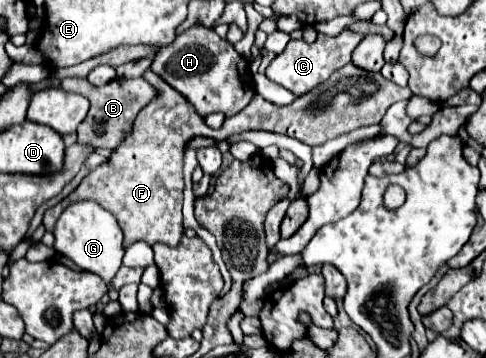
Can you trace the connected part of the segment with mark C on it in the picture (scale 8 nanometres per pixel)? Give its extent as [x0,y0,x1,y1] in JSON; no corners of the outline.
[267,29,365,95]

